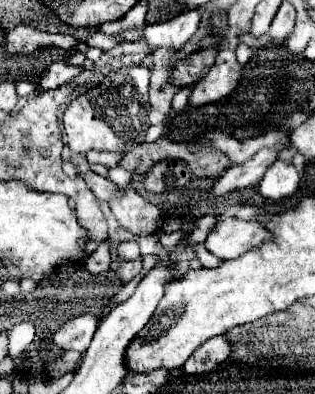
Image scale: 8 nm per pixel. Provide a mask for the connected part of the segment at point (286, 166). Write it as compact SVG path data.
M275 161L259 181L259 193L271 201L293 197L297 189L299 173L291 161Z

